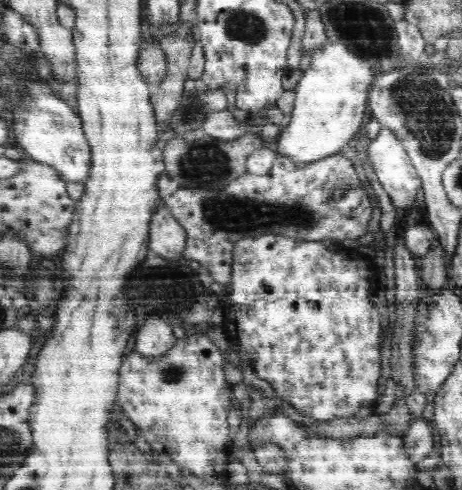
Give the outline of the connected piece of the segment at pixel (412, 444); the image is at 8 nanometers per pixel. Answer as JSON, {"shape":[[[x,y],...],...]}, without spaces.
{"shape":[[[416,418],[415,421],[412,421],[402,439],[404,439],[404,447],[408,451],[408,459],[412,459],[414,464],[422,461],[434,450],[432,425],[424,418]]]}

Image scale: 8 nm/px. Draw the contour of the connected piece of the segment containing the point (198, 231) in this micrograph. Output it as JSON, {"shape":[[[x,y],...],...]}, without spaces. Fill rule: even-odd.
{"shape":[[[342,151],[339,154],[336,154],[334,157],[329,157],[328,159],[323,159],[317,162],[312,162],[309,164],[304,163],[294,163],[290,161],[290,159],[286,159],[286,157],[282,157],[281,155],[277,155],[274,165],[267,173],[263,175],[252,175],[246,174],[239,176],[236,180],[231,180],[226,187],[224,188],[200,188],[200,187],[190,187],[188,185],[182,185],[181,183],[175,183],[170,191],[163,194],[163,202],[168,207],[168,210],[176,217],[176,220],[186,229],[186,246],[183,252],[182,258],[186,259],[188,262],[191,260],[196,260],[199,262],[213,277],[213,280],[220,283],[221,285],[225,285],[228,287],[230,283],[230,276],[232,276],[232,250],[234,248],[234,244],[238,242],[238,240],[242,240],[244,238],[256,238],[256,236],[262,236],[264,234],[277,234],[278,236],[289,236],[290,238],[296,238],[299,240],[312,240],[312,241],[322,241],[327,239],[335,239],[340,240],[345,244],[354,244],[355,240],[359,239],[360,236],[364,236],[366,232],[368,232],[368,222],[370,222],[370,212],[372,212],[372,206],[370,205],[370,201],[366,200],[366,191],[362,188],[362,184],[360,184],[358,175],[356,175],[356,168],[350,160],[346,160],[344,156],[342,156]],[[334,182],[340,182],[340,184],[346,184],[348,188],[340,188],[340,192],[346,192],[346,190],[360,190],[362,191],[362,202],[358,204],[358,216],[348,216],[348,212],[344,214],[342,210],[334,210],[334,208],[324,208],[324,206],[338,206],[338,202],[336,202],[336,194],[338,192],[334,192],[334,190],[338,190],[338,188],[332,188],[334,186]]]}

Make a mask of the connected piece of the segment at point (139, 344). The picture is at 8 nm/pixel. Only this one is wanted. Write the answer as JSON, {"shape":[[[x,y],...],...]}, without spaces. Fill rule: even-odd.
{"shape":[[[159,315],[148,316],[140,332],[136,334],[134,351],[150,359],[161,357],[176,344],[177,338],[172,333],[172,325]]]}

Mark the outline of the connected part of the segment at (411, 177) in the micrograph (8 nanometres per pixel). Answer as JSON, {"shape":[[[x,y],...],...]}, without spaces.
{"shape":[[[388,128],[380,130],[369,142],[368,159],[395,208],[415,206],[421,178],[408,159],[406,145],[394,132]]]}

